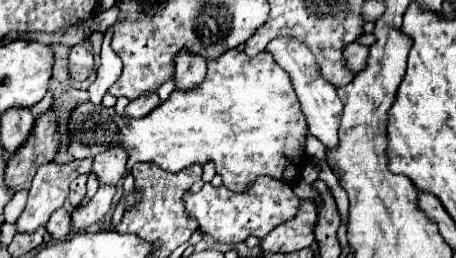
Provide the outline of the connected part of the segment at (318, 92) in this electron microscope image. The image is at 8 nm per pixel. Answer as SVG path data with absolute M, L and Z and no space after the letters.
M274 39L268 43L266 51L270 51L276 59L276 63L290 75L296 95L302 105L302 113L308 123L308 131L318 137L324 147L336 147L338 145L338 119L342 113L342 103L336 95L336 89L322 79L318 65L314 63L314 55L306 49L304 43L298 43L296 39Z

